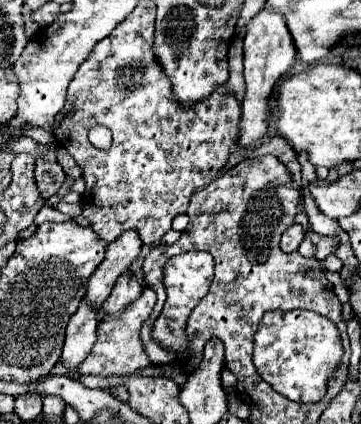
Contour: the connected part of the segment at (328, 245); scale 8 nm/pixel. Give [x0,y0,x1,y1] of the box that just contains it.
[315,236,337,260]

